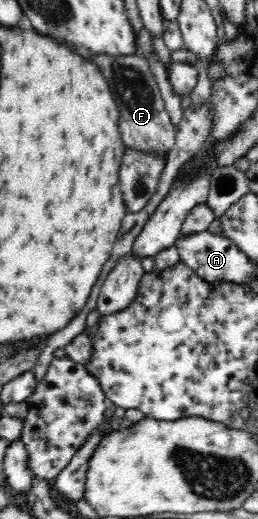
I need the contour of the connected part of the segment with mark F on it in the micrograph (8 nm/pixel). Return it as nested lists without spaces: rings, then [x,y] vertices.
[[[88,52],[88,55],[80,55],[82,59],[98,65],[98,71],[102,73],[102,77],[106,77],[111,91],[118,91],[113,95],[118,111],[118,131],[122,135],[122,141],[125,146],[138,150],[154,150],[154,152],[166,152],[166,157],[169,154],[169,149],[173,146],[175,136],[175,126],[170,122],[170,117],[166,108],[164,108],[164,100],[162,93],[156,84],[156,81],[149,69],[149,65],[142,55],[130,55],[131,57],[110,57],[109,55],[98,55]]]

